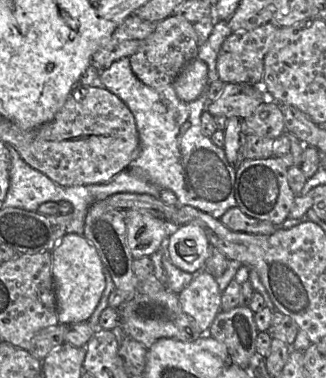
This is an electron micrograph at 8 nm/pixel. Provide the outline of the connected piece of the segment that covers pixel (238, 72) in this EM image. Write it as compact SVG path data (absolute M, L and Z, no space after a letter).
M267 23L250 31L235 32L223 42L217 57L219 80L260 85L265 57L279 30Z

